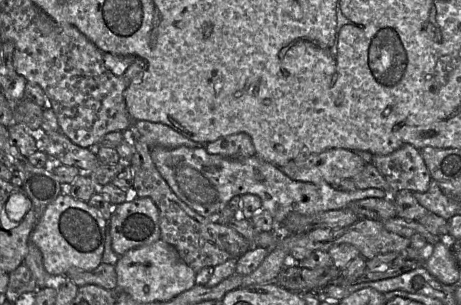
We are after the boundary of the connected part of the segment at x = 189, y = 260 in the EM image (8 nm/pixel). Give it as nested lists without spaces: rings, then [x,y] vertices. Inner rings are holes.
[[[134,131],[131,143],[134,152],[129,167],[133,174],[133,194],[153,200],[159,210],[161,239],[172,245],[189,267],[198,273],[202,268],[214,268],[230,259],[237,259],[251,248],[251,242],[235,230],[201,216],[179,199],[157,170],[150,155],[150,147]]]

